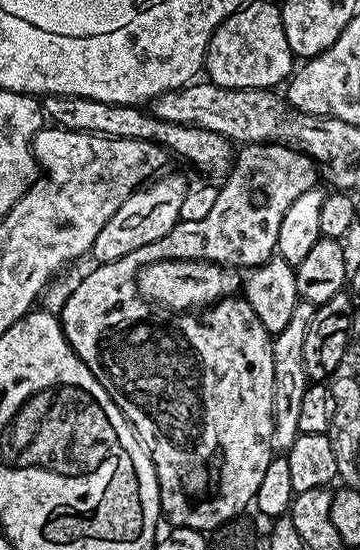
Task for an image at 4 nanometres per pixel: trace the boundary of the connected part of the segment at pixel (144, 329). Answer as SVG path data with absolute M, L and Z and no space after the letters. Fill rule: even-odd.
M250 144L244 145L242 147L243 150L240 154L235 154L233 161L239 166L239 170L229 170L229 173L226 175L227 178L223 178L221 185L226 188L226 190L235 190L235 194L227 194L227 198L239 198L239 202L231 202L231 206L223 206L223 210L210 210L204 218L200 218L198 222L183 222L182 224L178 224L163 238L157 239L156 242L145 244L144 247L137 248L136 251L129 252L128 255L121 256L120 259L115 259L112 262L104 262L102 264L96 265L94 268L95 271L92 274L87 274L83 279L80 280L79 283L75 286L75 291L72 292L71 295L67 298L67 303L63 306L63 314L61 313L61 321L63 323L63 334L67 338L67 342L70 346L75 349L75 355L79 357L87 367L94 372L96 378L98 378L101 385L103 385L106 390L109 392L109 396L111 399L117 404L117 408L126 416L127 421L131 423L131 427L134 428L135 433L139 435L139 441L142 442L143 447L147 449L148 454L151 455L152 462L155 463L155 474L159 478L159 504L160 507L165 511L166 517L167 514L171 517L169 520L171 526L188 526L189 528L193 528L194 530L200 532L214 532L219 529L220 526L232 521L236 517L235 514L238 512L242 506L249 507L252 505L253 499L256 497L259 486L261 486L262 476L265 474L266 466L272 460L273 457L273 449L271 446L271 434L274 432L274 368L273 368L273 352L274 348L272 346L272 335L267 333L267 329L265 328L265 324L261 324L261 320L257 316L257 312L253 312L253 308L247 303L246 297L243 296L232 296L230 298L220 298L218 302L206 307L202 311L202 313L198 314L195 312L172 312L164 307L155 305L154 302L148 302L146 298L143 297L139 292L139 287L137 285L137 275L139 273L139 269L142 266L146 266L149 262L160 262L161 260L165 260L166 258L190 258L192 262L217 262L221 266L229 266L232 268L244 268L243 266L247 266L246 268L254 268L256 266L263 265L264 262L267 261L268 258L272 257L276 253L277 250L277 232L281 232L281 220L285 216L285 212L289 208L289 204L293 204L293 200L297 200L297 196L301 196L301 192L305 192L306 190L312 189L316 185L315 182L315 173L317 174L317 167L314 162L311 161L310 158L307 157L306 154L299 153L298 150L291 149L290 146L281 146L278 144L272 144L270 148L267 150L254 150ZM199 222L203 225L203 242L199 242Z

